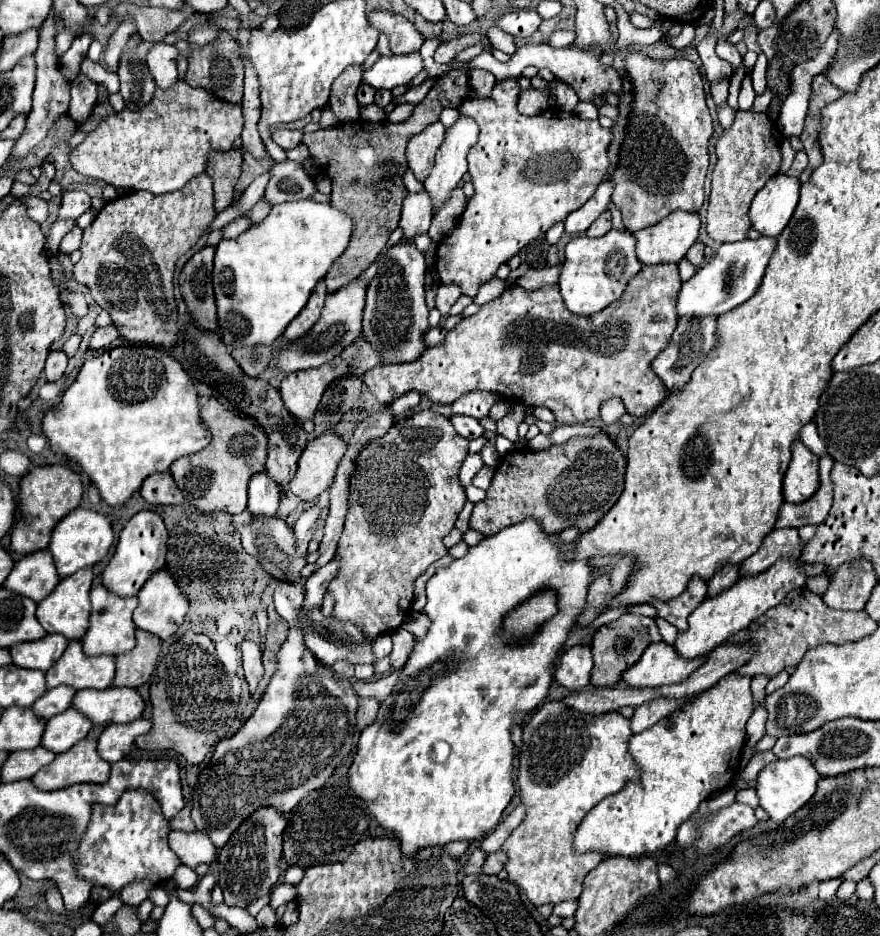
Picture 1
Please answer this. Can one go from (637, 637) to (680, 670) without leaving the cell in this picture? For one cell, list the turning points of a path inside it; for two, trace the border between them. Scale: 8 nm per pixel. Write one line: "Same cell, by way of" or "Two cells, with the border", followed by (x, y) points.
Two cells, with the border (621, 679), (622, 674), (640, 660), (650, 644), (663, 641)

